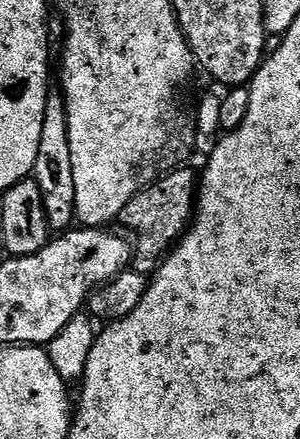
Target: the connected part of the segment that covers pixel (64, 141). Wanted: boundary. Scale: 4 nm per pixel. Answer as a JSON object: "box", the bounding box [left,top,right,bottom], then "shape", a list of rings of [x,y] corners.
{"box":[32,90,76,233],"shape":[[[51,90],[44,105],[44,125],[40,129],[40,149],[32,177],[40,185],[40,197],[44,197],[44,213],[50,222],[51,232],[65,233],[76,223],[76,180],[72,174],[72,145],[68,141],[68,109],[66,96],[61,90]]]}

